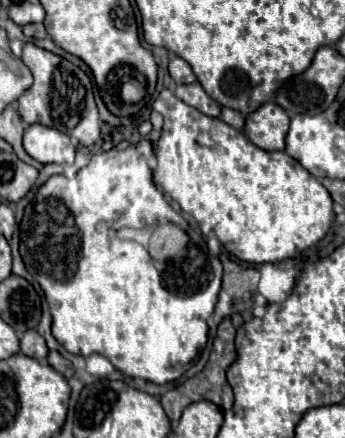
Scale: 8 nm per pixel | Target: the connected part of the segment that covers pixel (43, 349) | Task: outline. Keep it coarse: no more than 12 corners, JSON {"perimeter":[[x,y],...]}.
{"perimeter":[[36,330],[24,332],[22,354],[46,360],[48,346]]}

